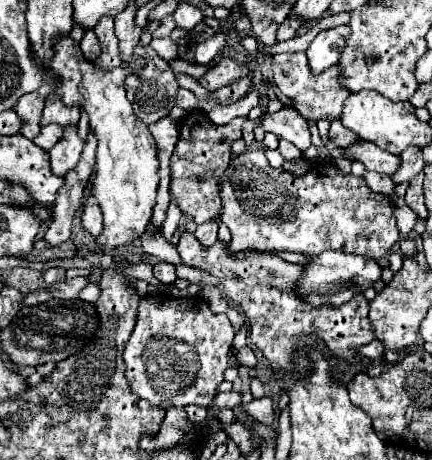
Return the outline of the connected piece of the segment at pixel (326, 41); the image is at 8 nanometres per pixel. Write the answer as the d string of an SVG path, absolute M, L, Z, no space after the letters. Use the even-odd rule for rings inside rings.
M336 26L332 30L320 32L306 50L310 72L320 74L330 66L334 66L336 58L340 58L340 50L344 48L346 38L348 38L348 26Z

